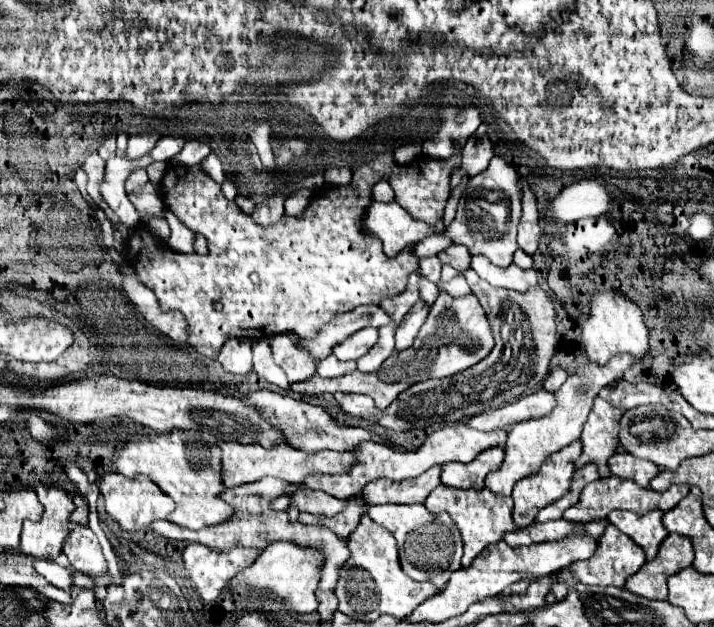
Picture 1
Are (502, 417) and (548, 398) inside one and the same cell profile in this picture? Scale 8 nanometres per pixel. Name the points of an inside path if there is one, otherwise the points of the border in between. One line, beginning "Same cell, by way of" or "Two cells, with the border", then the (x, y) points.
Same cell, by way of (525, 402)

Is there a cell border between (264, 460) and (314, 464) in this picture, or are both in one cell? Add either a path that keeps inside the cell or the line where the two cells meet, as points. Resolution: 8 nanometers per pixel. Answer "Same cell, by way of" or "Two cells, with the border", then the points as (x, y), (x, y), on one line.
Same cell, by way of (290, 468)

